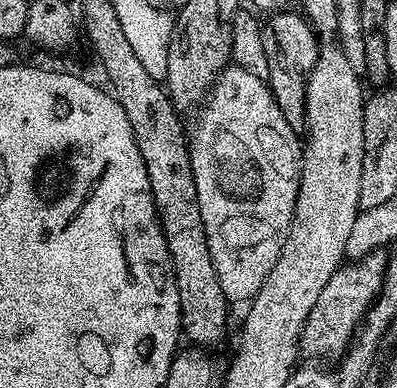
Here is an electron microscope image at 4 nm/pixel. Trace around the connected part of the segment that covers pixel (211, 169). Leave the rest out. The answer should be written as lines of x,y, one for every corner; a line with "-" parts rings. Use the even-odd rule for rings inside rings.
230,65
218,76
214,86
210,89
210,94
197,108
198,120
195,121
194,128
191,126
188,131
192,177
196,183
196,201
200,207
200,221
204,225
208,249
212,253
212,265
216,265
216,277
220,277
220,289
224,289
227,300
230,301
234,301
234,299
249,301
262,288
272,265
276,265
276,261
280,257
280,249
284,245
290,222
294,216
294,206
302,172
302,143
299,136
298,139
294,136
294,131
290,128
290,123
286,120
286,115
278,103
281,102
271,93
266,81
260,80
255,74
248,73
247,69

